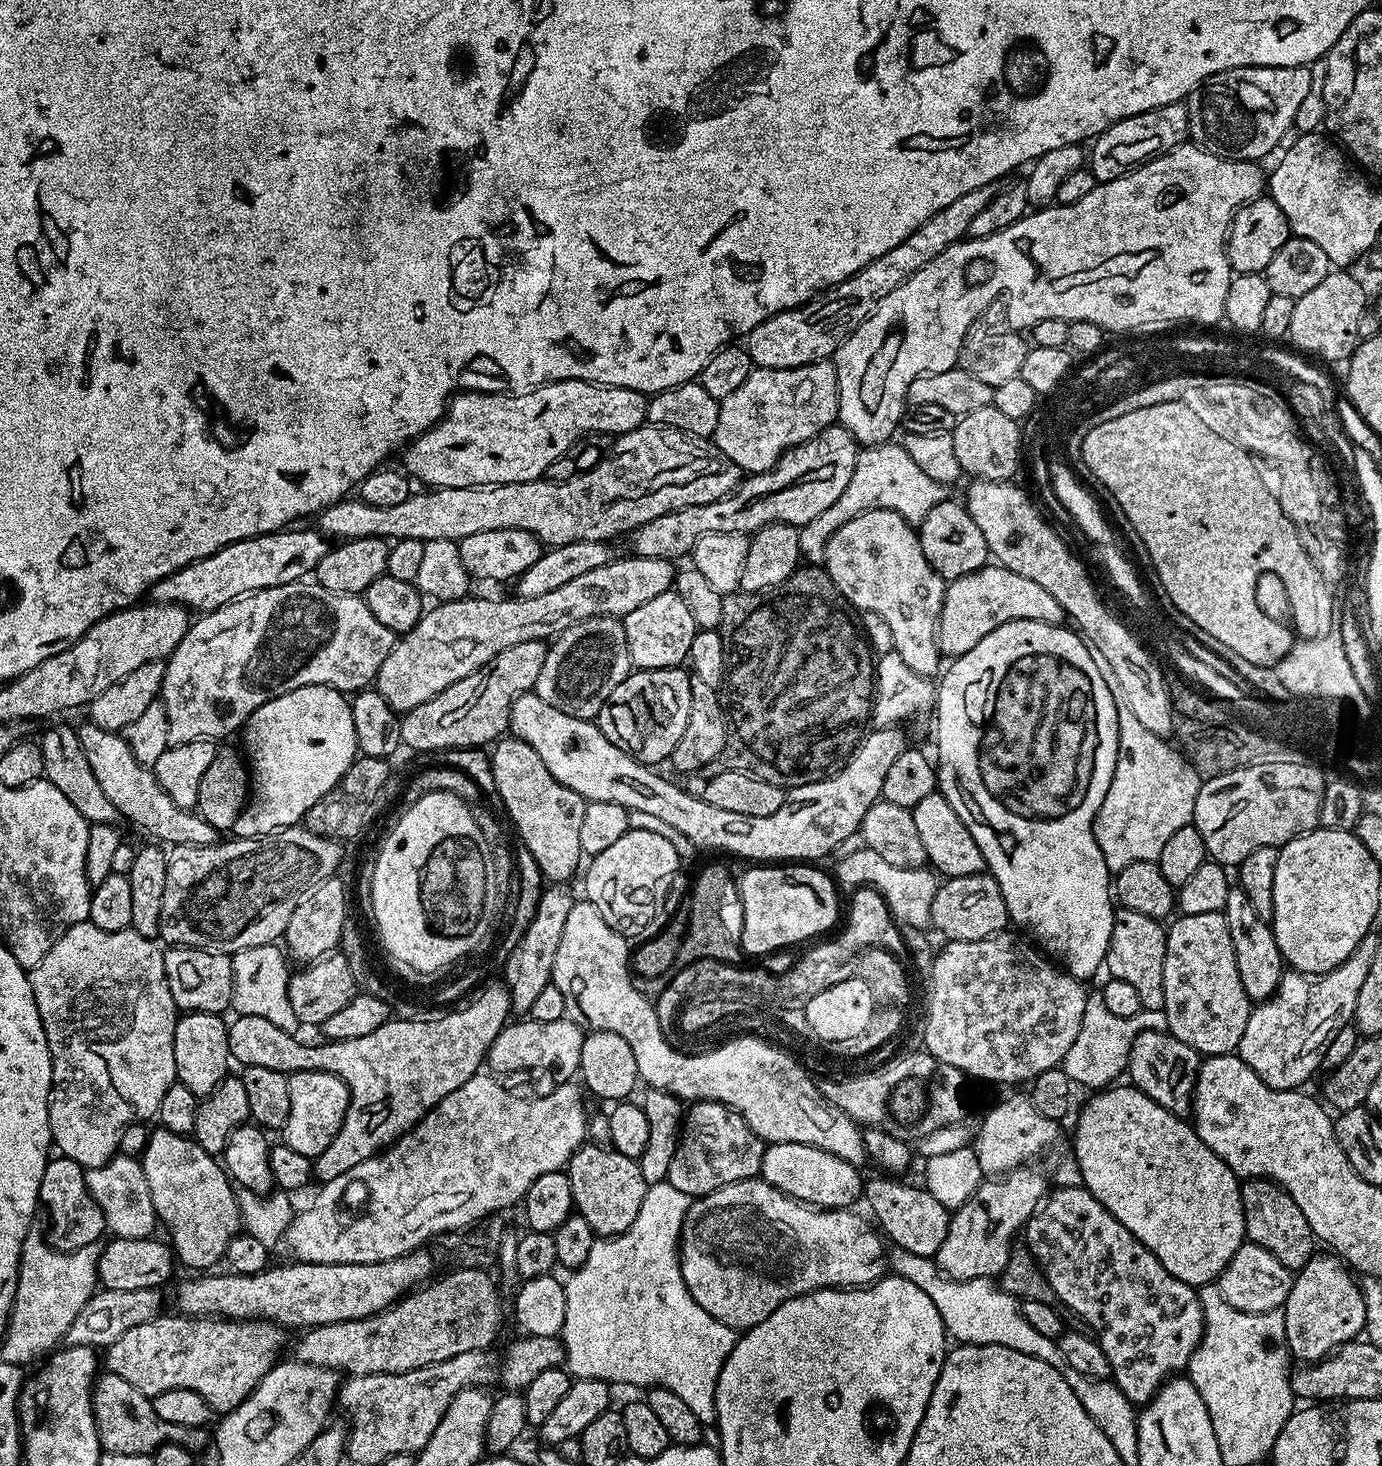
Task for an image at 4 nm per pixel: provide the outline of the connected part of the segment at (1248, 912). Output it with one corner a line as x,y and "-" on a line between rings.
1239,886
1229,887
1223,914
1226,926
1230,926
1230,942
1234,942
1234,962
1238,962
1238,978
1242,978
1242,990
1246,990
1248,999
1253,1002
1270,999
1286,971
1271,923
1258,918
1254,906
1250,906
1246,894

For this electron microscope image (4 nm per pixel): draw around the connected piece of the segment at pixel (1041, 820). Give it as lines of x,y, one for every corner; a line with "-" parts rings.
1011,620
998,626
993,632
986,634
986,638
978,642
978,646
974,646
966,654
955,657
949,664
952,665
949,666
948,673
944,677
943,675
939,677
940,684
938,680
938,687
934,692
934,713
936,712
934,763
938,791
944,795
946,802
950,802
950,806
954,806
954,814
958,814
958,818
962,818
963,824
966,825
966,830
970,830
970,838
978,842
978,850
982,850
988,875
996,879
998,890
1002,890
1002,898
1006,898
1006,910
1011,923
1028,930
1031,934
1029,937
1039,947
1044,946
1043,951
1054,957
1057,965
1068,975
1077,978
1092,976
1099,968
1101,971
1105,967
1110,934
1114,930
1116,917
1110,873
1102,858
1102,850
1098,850
1098,842
1092,829
1092,825
1096,823
1098,810
1106,798
1106,790
1110,790
1110,782
1114,778
1114,766
1118,762
1118,710
1114,706
1110,686
1106,686
1102,674
1098,674
1098,666
1094,666
1094,658
1090,658
1089,645
1071,627
1037,620

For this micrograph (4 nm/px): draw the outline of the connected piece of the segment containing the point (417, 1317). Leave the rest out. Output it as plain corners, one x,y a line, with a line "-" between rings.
457,1267
455,1271
441,1280
433,1279
409,1292
400,1297
391,1308
373,1316
307,1329
303,1333
304,1337
296,1344
295,1359
301,1364
334,1368
337,1373
347,1374
349,1377
377,1376
418,1370
431,1364
453,1360
458,1358
458,1354
491,1349
491,1344
500,1332
500,1323
504,1320
504,1304
500,1301
500,1292
485,1269

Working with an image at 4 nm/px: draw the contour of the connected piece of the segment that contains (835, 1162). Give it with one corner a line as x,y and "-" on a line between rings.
769,1144
764,1149
760,1176
770,1186
782,1190
786,1195
801,1200
804,1204
811,1204
818,1208
846,1208
851,1209
852,1204
862,1196
862,1179
855,1163
843,1160
826,1150
818,1150
813,1144

